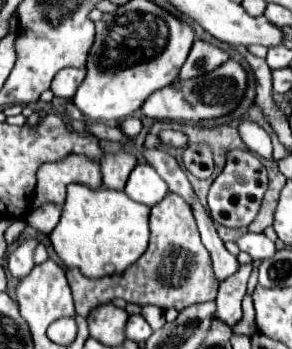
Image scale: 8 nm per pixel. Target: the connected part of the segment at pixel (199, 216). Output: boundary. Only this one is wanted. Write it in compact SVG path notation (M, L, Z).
M195 200L193 204L193 214L195 214L195 220L197 220L197 226L199 226L199 232L201 232L201 240L205 244L205 248L209 250L211 258L213 258L213 270L217 274L217 280L225 280L227 276L235 274L237 268L239 268L239 262L237 262L237 256L233 256L225 244L221 242L221 238L215 234L215 226L213 226L213 220L209 218L209 214L205 212L205 208L199 204L199 200Z

